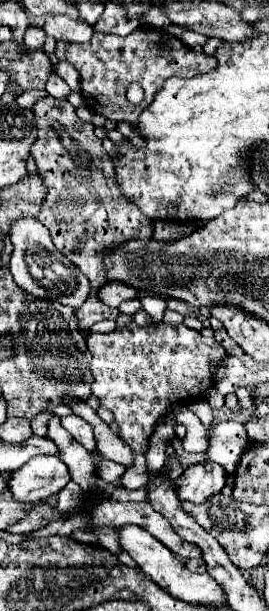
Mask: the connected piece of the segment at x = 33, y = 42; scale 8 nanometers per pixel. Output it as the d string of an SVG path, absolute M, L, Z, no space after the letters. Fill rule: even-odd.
M30 26L30 28L26 30L26 34L24 34L24 44L26 44L30 50L42 48L42 46L44 46L44 40L46 40L44 30L42 30L42 28L36 28L36 26Z

